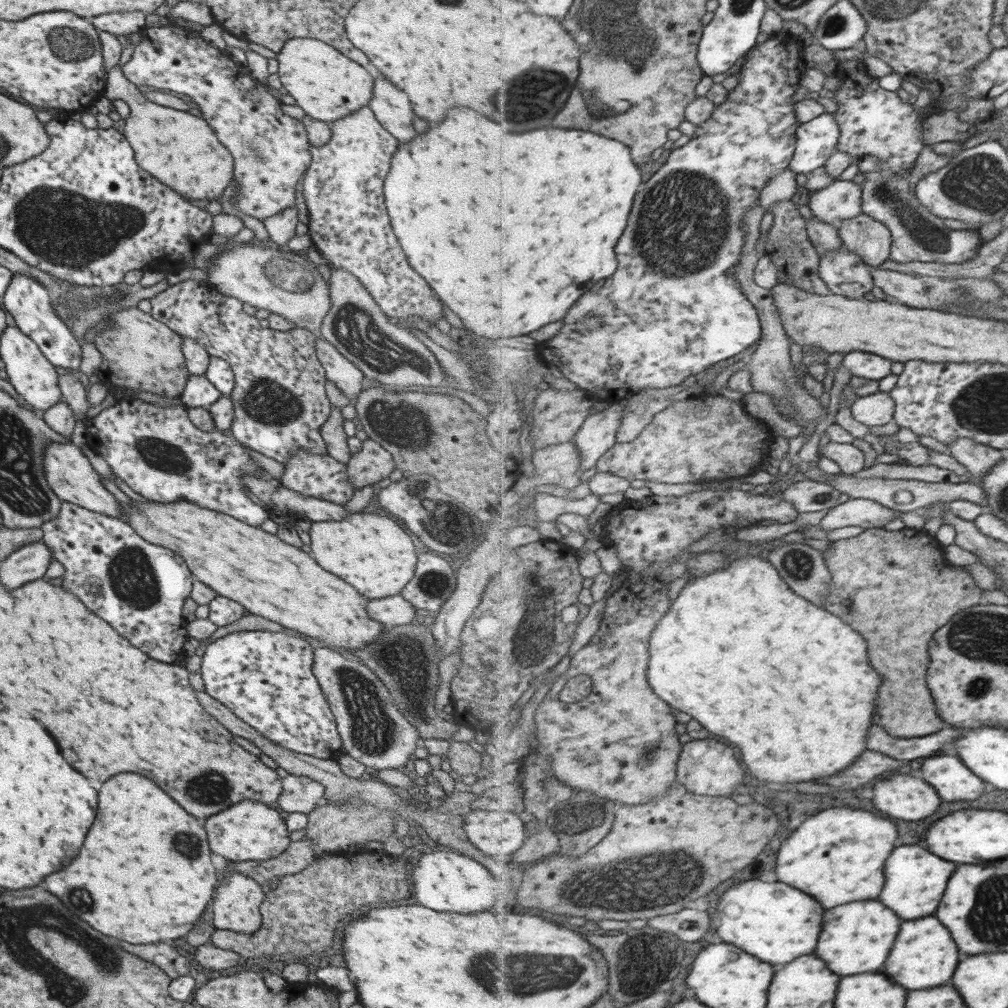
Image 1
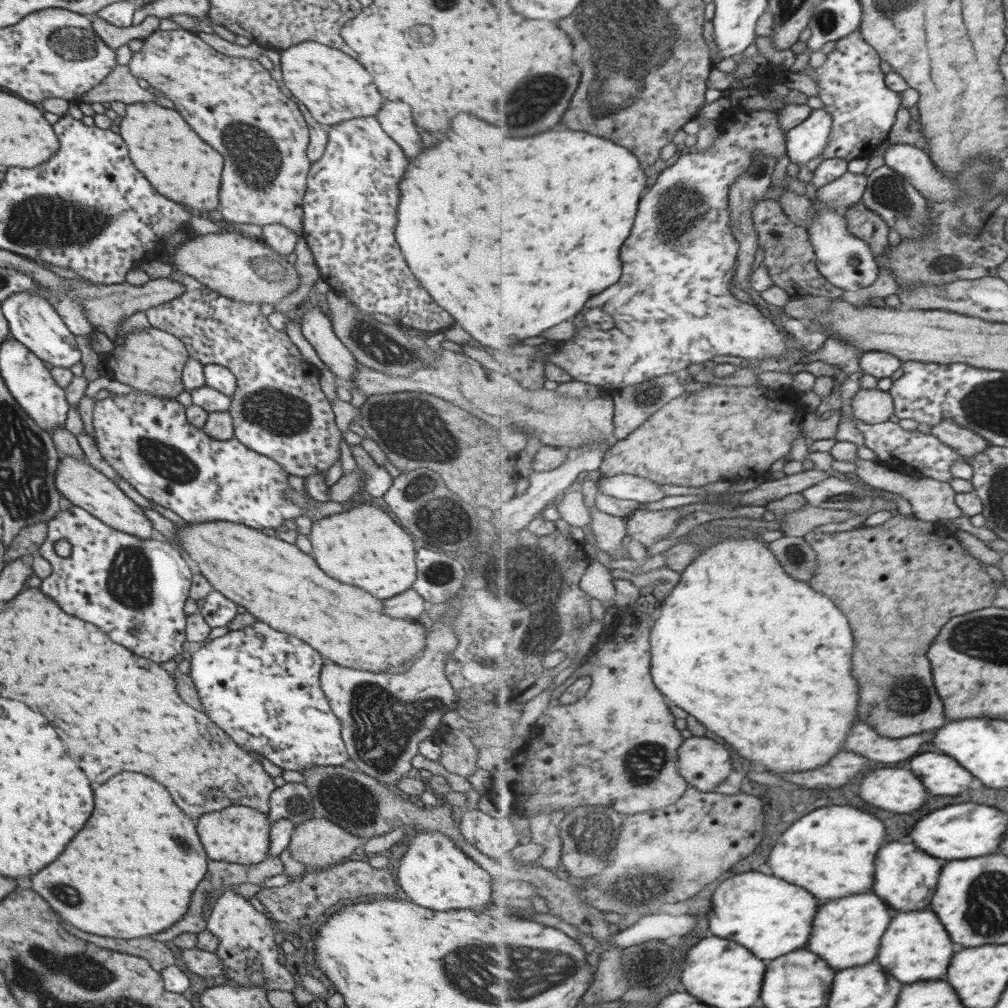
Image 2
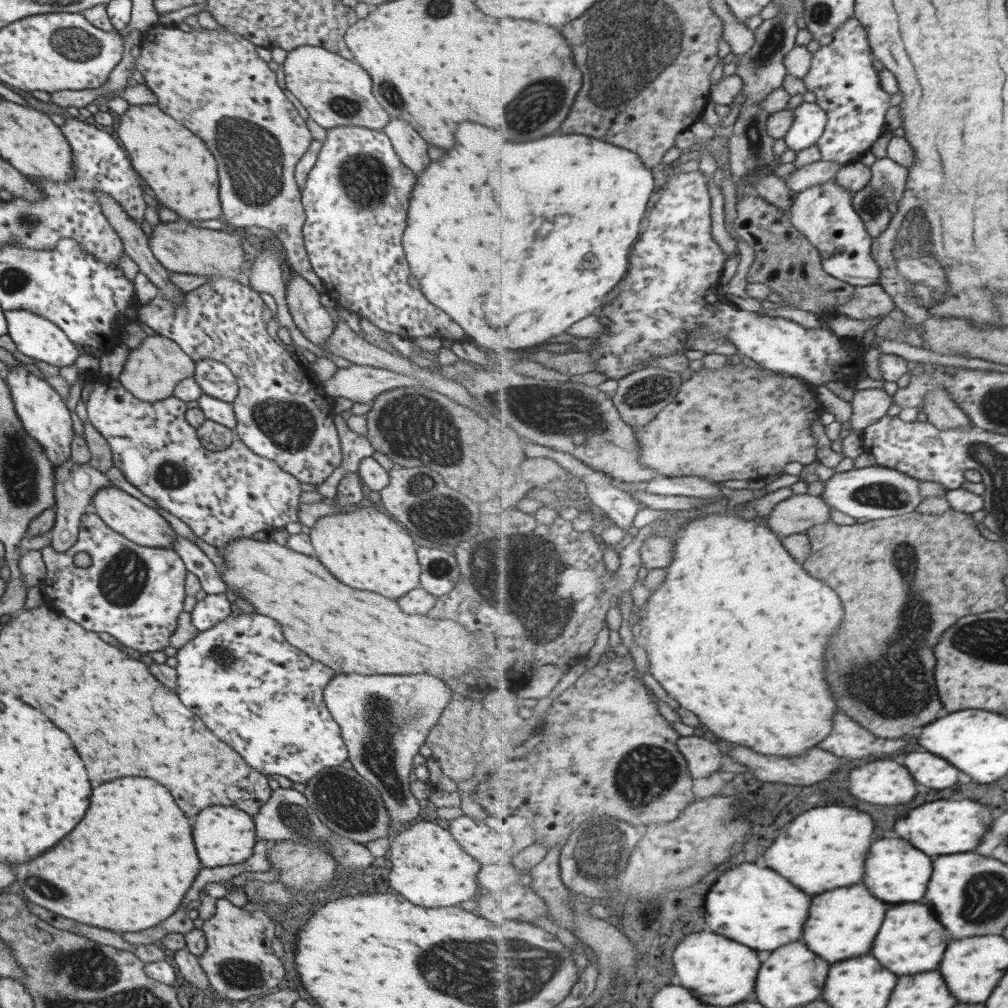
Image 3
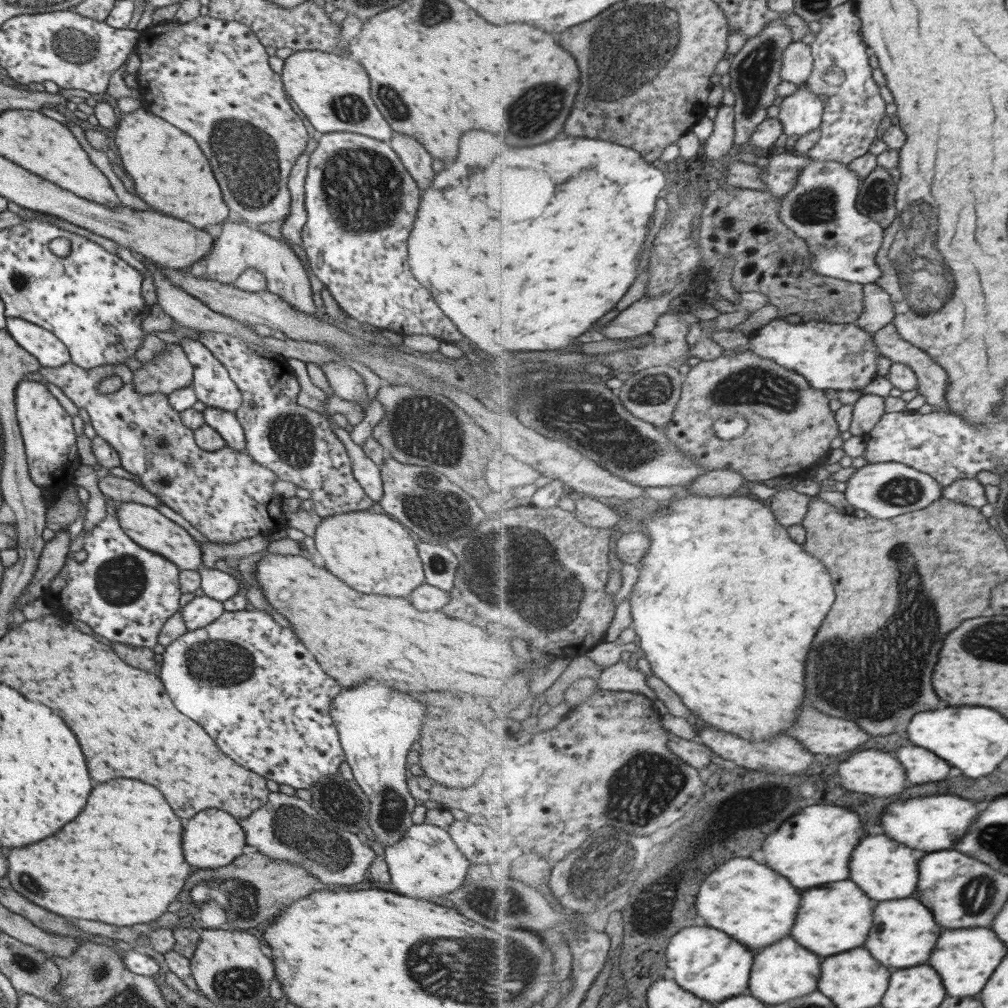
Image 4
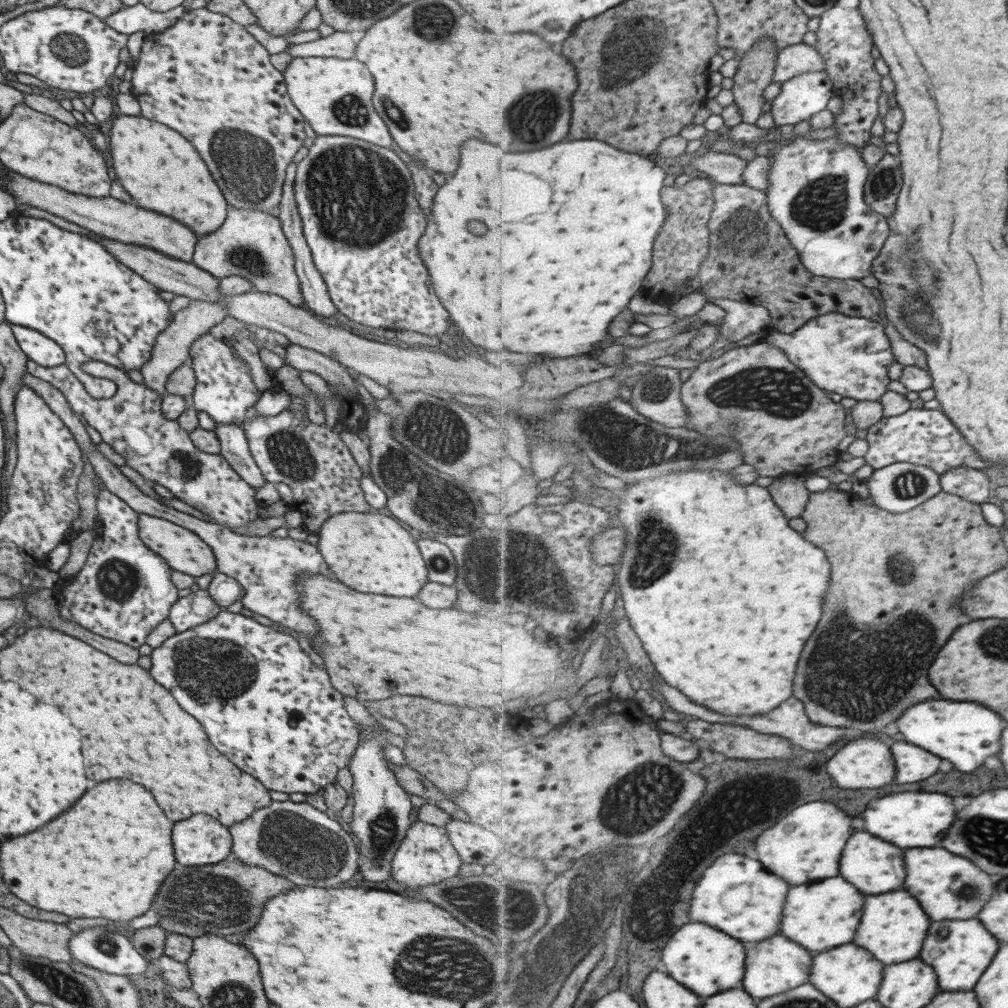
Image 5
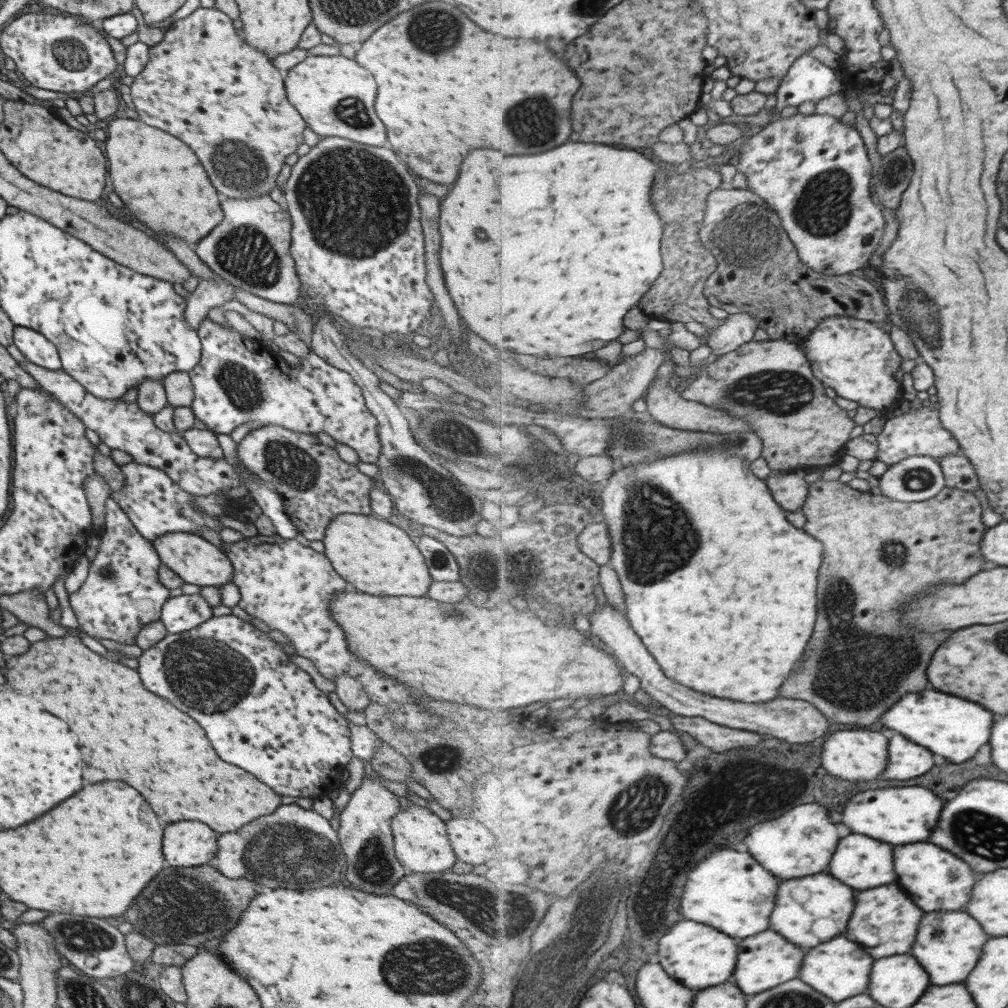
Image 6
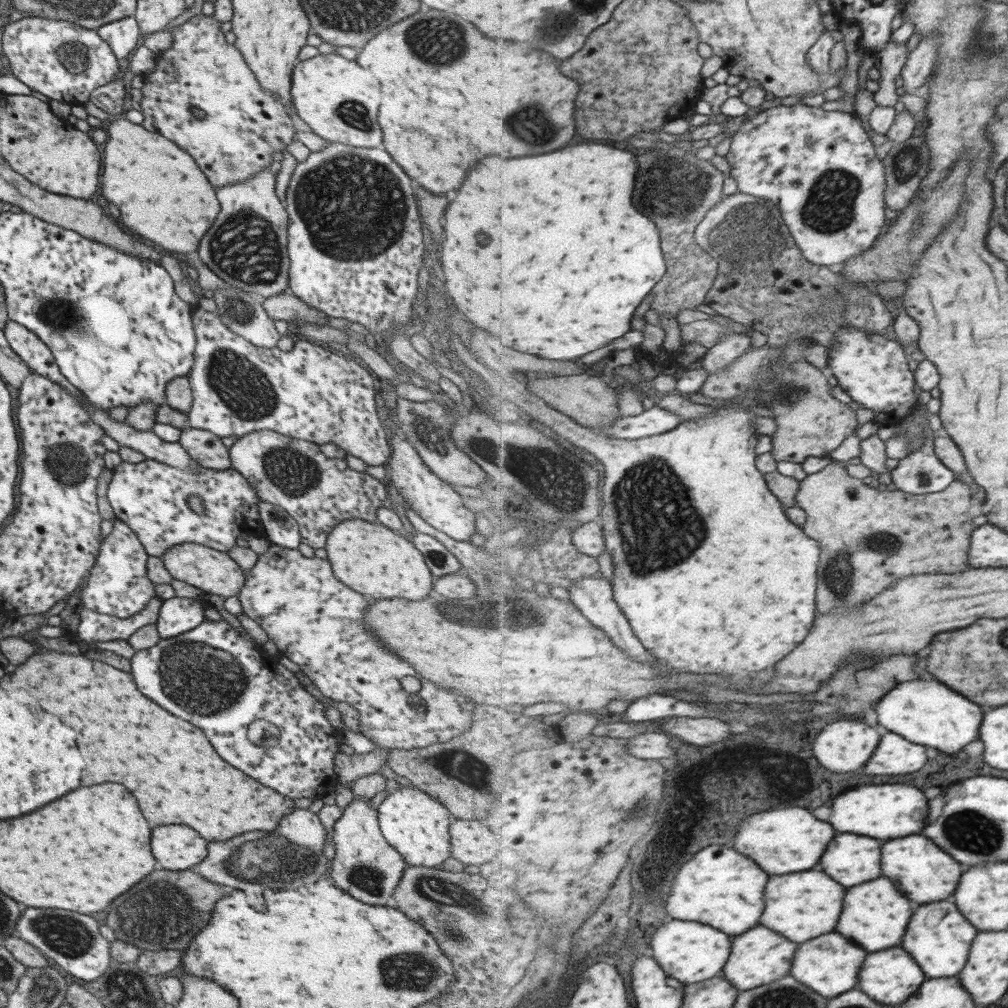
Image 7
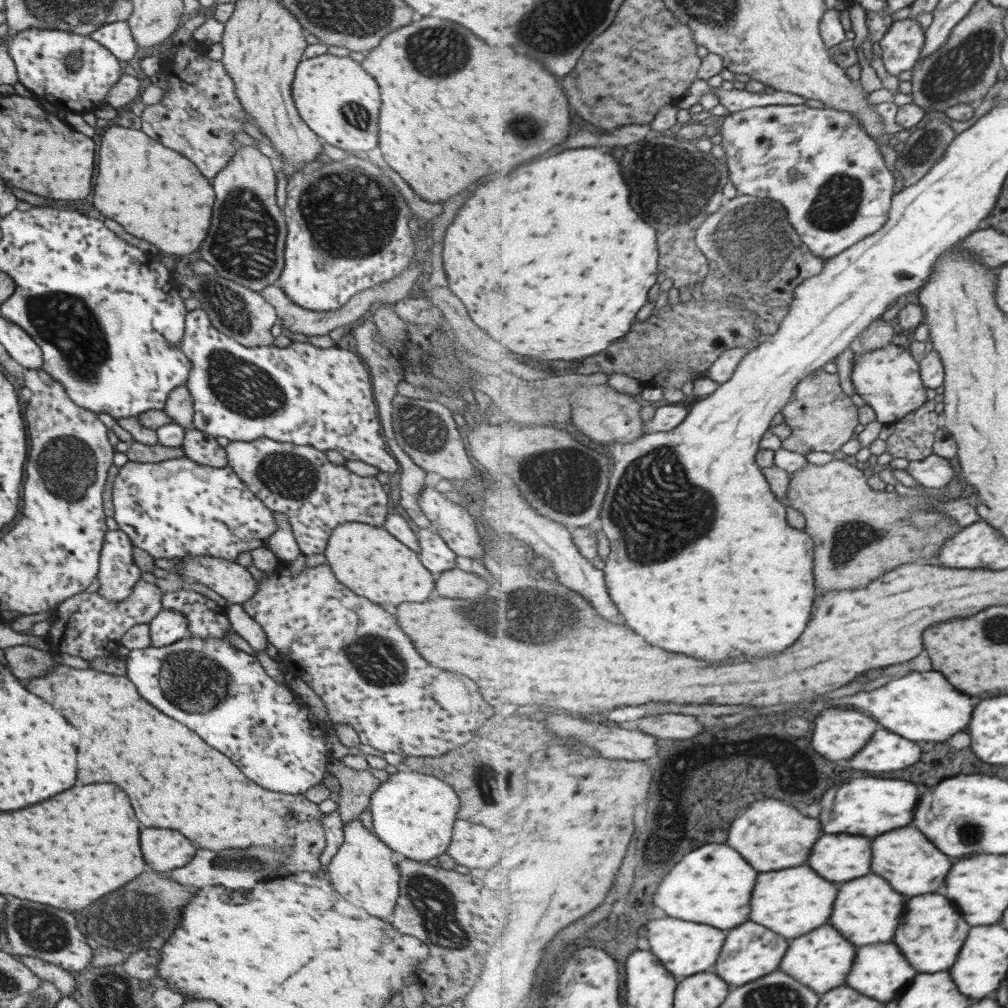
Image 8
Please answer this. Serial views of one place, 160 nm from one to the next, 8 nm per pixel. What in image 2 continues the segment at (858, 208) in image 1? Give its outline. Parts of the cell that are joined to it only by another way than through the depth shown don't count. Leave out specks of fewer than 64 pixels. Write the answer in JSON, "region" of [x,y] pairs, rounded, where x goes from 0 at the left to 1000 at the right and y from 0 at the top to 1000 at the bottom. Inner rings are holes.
{"region":[[[841,170],[834,177],[815,185],[811,188],[812,200],[822,202],[827,208],[844,206],[857,196],[861,186],[861,175]]]}

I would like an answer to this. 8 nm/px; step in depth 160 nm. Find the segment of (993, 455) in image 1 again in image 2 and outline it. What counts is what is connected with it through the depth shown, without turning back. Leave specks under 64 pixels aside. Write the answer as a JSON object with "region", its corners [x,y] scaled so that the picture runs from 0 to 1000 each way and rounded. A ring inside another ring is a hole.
{"region":[[[937,415],[937,418],[924,426],[926,432],[934,436],[934,438],[940,439],[953,452],[969,452],[973,450],[982,438],[967,428],[951,423],[944,415]]]}

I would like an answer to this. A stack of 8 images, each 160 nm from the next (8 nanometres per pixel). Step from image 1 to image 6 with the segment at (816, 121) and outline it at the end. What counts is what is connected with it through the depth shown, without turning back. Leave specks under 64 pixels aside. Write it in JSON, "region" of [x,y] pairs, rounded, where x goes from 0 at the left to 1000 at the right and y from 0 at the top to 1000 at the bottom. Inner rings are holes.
{"region":[[[799,54],[787,63],[775,80],[774,87],[769,92],[769,109],[772,112],[799,101],[813,102],[834,90],[838,90],[838,82],[830,76],[828,69],[814,63],[811,57]]]}

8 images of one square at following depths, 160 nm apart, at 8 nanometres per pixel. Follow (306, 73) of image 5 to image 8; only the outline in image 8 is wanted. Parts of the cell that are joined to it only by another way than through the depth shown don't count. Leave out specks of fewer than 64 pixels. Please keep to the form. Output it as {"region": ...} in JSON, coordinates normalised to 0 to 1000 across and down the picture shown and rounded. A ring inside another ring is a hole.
{"region":[[[323,53],[298,61],[288,89],[299,119],[319,141],[358,154],[374,145],[376,87],[372,79],[345,56],[336,58]]]}

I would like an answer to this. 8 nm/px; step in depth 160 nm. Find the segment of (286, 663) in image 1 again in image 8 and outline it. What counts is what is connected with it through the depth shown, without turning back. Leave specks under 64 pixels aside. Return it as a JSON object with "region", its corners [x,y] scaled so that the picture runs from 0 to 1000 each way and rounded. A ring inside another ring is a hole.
{"region":[[[188,631],[168,641],[129,645],[122,655],[125,659],[124,671],[133,679],[142,694],[197,728],[201,736],[223,748],[239,764],[239,768],[255,780],[269,786],[302,788],[303,784],[318,778],[328,751],[322,741],[324,721],[314,714],[307,701],[285,680],[269,674],[254,652],[227,641],[224,635],[199,635]],[[253,722],[259,722],[263,728],[249,728]]]}

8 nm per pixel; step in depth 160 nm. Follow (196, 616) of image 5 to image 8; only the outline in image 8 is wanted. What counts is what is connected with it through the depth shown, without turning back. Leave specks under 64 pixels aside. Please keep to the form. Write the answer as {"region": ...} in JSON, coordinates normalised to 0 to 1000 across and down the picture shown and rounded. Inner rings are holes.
{"region":[[[160,604],[148,617],[150,642],[168,641],[188,631],[184,610],[170,604]]]}

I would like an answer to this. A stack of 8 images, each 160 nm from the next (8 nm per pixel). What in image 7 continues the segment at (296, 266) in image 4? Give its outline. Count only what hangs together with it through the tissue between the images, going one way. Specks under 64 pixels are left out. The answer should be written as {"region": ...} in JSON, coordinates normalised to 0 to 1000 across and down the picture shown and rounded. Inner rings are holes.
{"region":[[[261,168],[255,174],[215,188],[219,210],[197,240],[197,258],[226,283],[258,297],[284,290],[287,257],[283,248],[286,212],[271,190],[273,175]],[[239,208],[239,210],[237,210]],[[231,218],[231,220],[229,220]],[[229,222],[231,226],[225,226]]]}

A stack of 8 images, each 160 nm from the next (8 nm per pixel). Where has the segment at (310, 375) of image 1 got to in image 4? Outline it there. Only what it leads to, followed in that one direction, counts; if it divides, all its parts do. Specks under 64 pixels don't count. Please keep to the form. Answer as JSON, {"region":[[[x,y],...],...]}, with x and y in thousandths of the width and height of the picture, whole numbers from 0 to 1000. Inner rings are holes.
{"region":[[[199,328],[194,337],[223,364],[227,375],[237,386],[239,399],[231,410],[242,431],[242,446],[256,461],[269,466],[277,476],[284,476],[297,484],[307,486],[309,506],[313,507],[317,515],[348,507],[366,506],[369,496],[349,471],[342,444],[328,428],[324,416],[313,408],[295,402],[293,395],[298,386],[297,380],[279,350],[266,348],[261,342],[223,330]]]}

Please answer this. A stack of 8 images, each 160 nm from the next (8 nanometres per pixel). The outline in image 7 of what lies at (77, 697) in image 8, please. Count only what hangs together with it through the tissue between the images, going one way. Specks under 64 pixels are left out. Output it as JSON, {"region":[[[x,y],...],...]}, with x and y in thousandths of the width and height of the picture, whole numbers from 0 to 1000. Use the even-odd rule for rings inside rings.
{"region":[[[42,644],[27,655],[27,663],[17,665],[9,671],[11,679],[29,687],[43,704],[49,704],[63,712],[70,724],[74,724],[74,736],[84,756],[82,778],[98,776],[120,776],[136,794],[138,804],[150,819],[184,817],[191,821],[201,833],[227,833],[235,827],[249,824],[270,824],[274,817],[294,803],[291,793],[279,789],[267,781],[257,779],[247,770],[239,768],[231,760],[223,758],[207,740],[205,732],[156,698],[148,696],[133,678],[129,667],[114,664],[106,656],[85,653],[82,649],[72,650]]]}

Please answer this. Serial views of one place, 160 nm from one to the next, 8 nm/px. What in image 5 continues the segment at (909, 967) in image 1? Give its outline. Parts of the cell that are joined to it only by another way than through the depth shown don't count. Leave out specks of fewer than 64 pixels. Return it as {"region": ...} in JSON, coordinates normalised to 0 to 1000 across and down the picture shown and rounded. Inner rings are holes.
{"region":[[[882,885],[872,889],[860,889],[854,923],[850,925],[848,937],[868,944],[870,950],[874,950],[874,954],[878,956],[900,954],[900,952],[912,950],[922,921],[924,921],[922,909],[914,901],[912,893],[906,891],[902,885]]]}

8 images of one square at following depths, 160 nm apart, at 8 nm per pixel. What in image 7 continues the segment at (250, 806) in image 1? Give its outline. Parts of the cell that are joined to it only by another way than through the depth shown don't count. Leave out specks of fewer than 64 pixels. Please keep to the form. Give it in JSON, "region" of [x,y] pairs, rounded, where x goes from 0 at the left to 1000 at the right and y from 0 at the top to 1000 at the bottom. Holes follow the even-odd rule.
{"region":[[[156,819],[150,823],[150,847],[164,863],[190,862],[205,847],[199,833],[186,819]]]}

